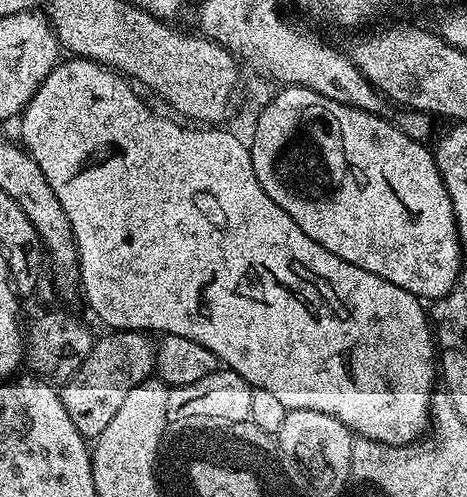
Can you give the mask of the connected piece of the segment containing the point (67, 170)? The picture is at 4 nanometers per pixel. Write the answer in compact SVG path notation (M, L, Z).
M71 57L68 60L68 63L66 61L56 63L55 68L45 77L45 81L41 81L37 93L33 93L29 105L23 110L23 114L18 120L18 123L20 122L20 137L18 136L18 138L21 140L27 154L33 157L33 161L37 161L41 173L45 173L45 181L49 181L49 189L53 189L53 193L57 193L57 201L61 201L61 209L65 209L65 217L69 217L69 225L73 229L73 237L79 254L79 278L77 283L80 288L83 286L83 295L87 298L87 303L91 306L92 313L107 326L104 328L117 331L141 331L144 333L156 333L155 331L159 331L158 334L160 336L189 337L189 341L197 341L197 345L205 345L205 349L209 349L209 353L217 356L220 364L226 370L236 371L253 389L266 389L268 393L274 393L281 400L281 405L285 405L288 411L317 409L317 413L329 413L329 417L337 417L337 421L344 423L356 436L372 439L378 443L387 443L391 447L403 447L407 443L422 440L433 419L433 385L431 385L431 382L434 379L436 382L437 379L437 344L433 338L433 328L429 322L428 312L418 297L397 285L393 285L393 281L385 281L385 277L377 277L377 273L369 273L369 269L361 269L357 265L349 265L349 261L341 261L341 257L337 257L337 253L329 253L329 249L317 245L317 241L313 241L313 237L309 237L309 233L305 233L305 229L301 229L301 225L297 225L297 221L293 221L293 217L289 217L289 213L285 213L285 209L281 209L281 205L277 205L277 201L273 201L273 197L269 197L269 193L265 193L265 189L261 189L261 181L257 181L257 177L253 173L251 148L244 140L242 143L233 132L219 131L223 129L215 125L184 125L174 118L171 118L172 120L166 119L165 116L151 111L150 105L138 95L140 92L118 71L113 71L110 67L105 67L101 63L95 63L92 59Z

